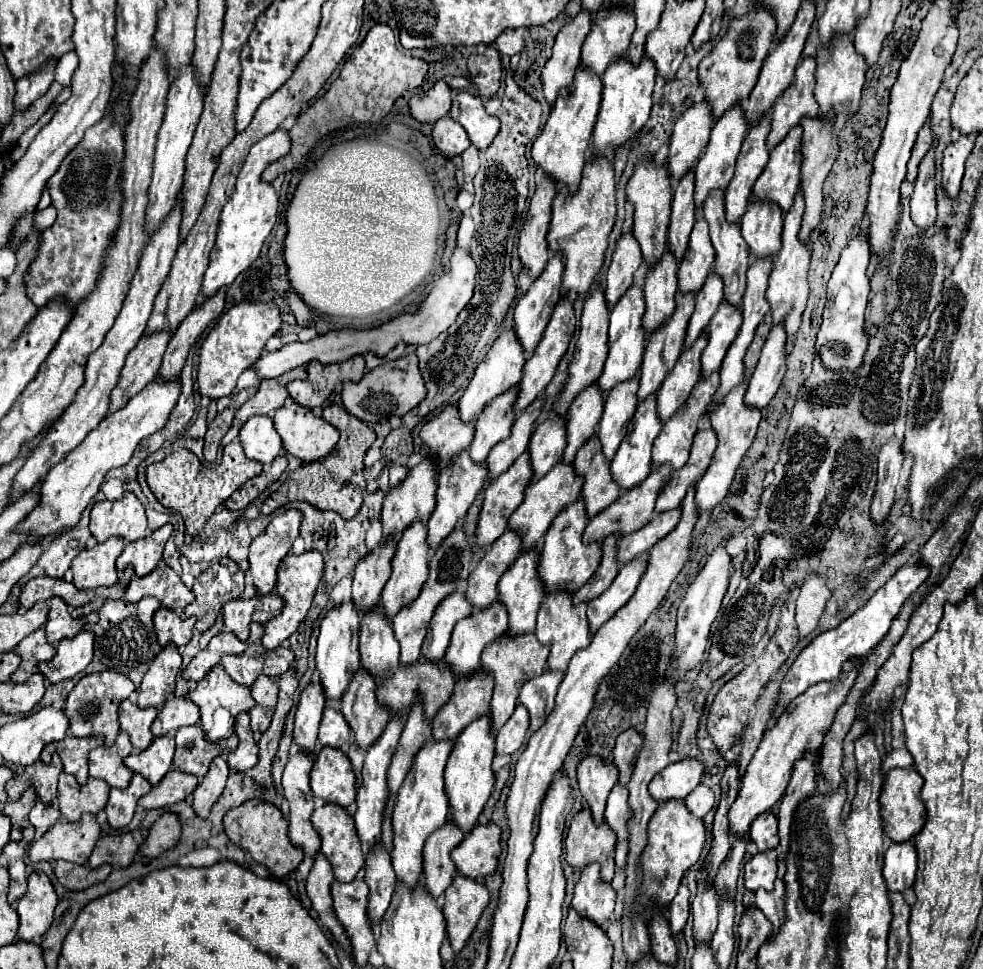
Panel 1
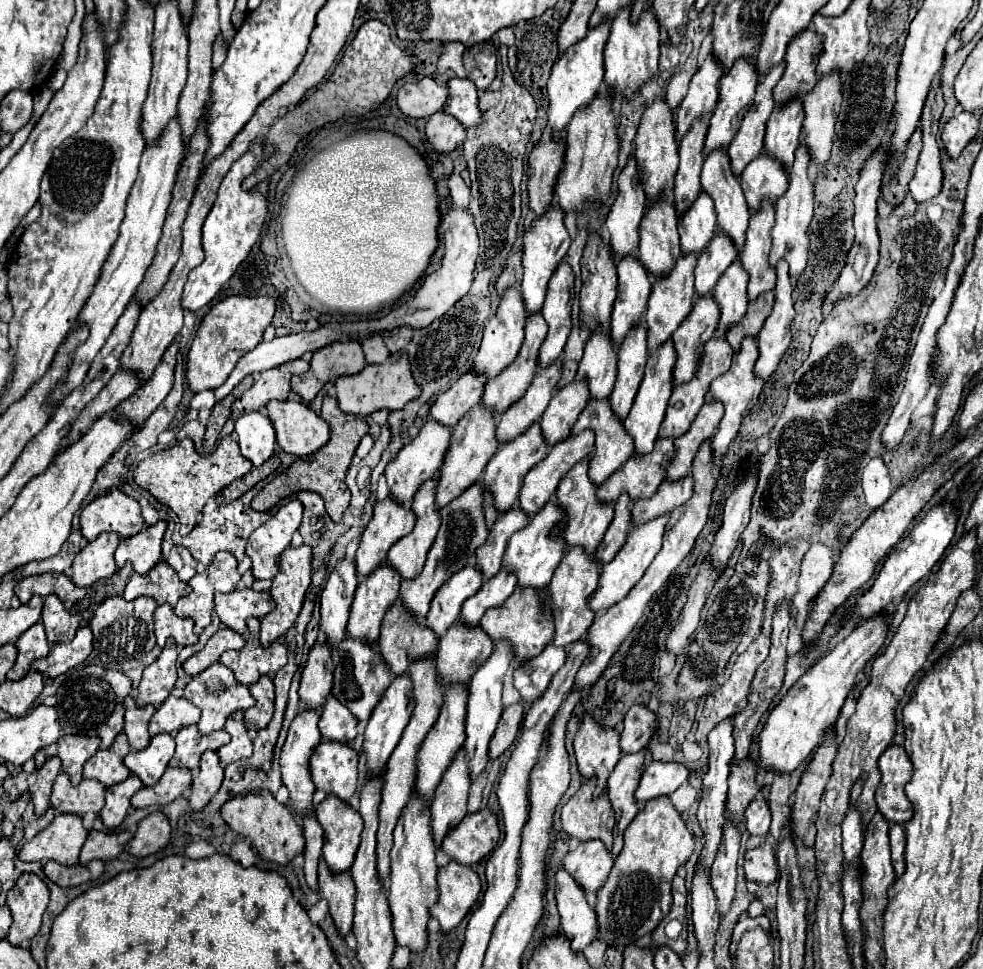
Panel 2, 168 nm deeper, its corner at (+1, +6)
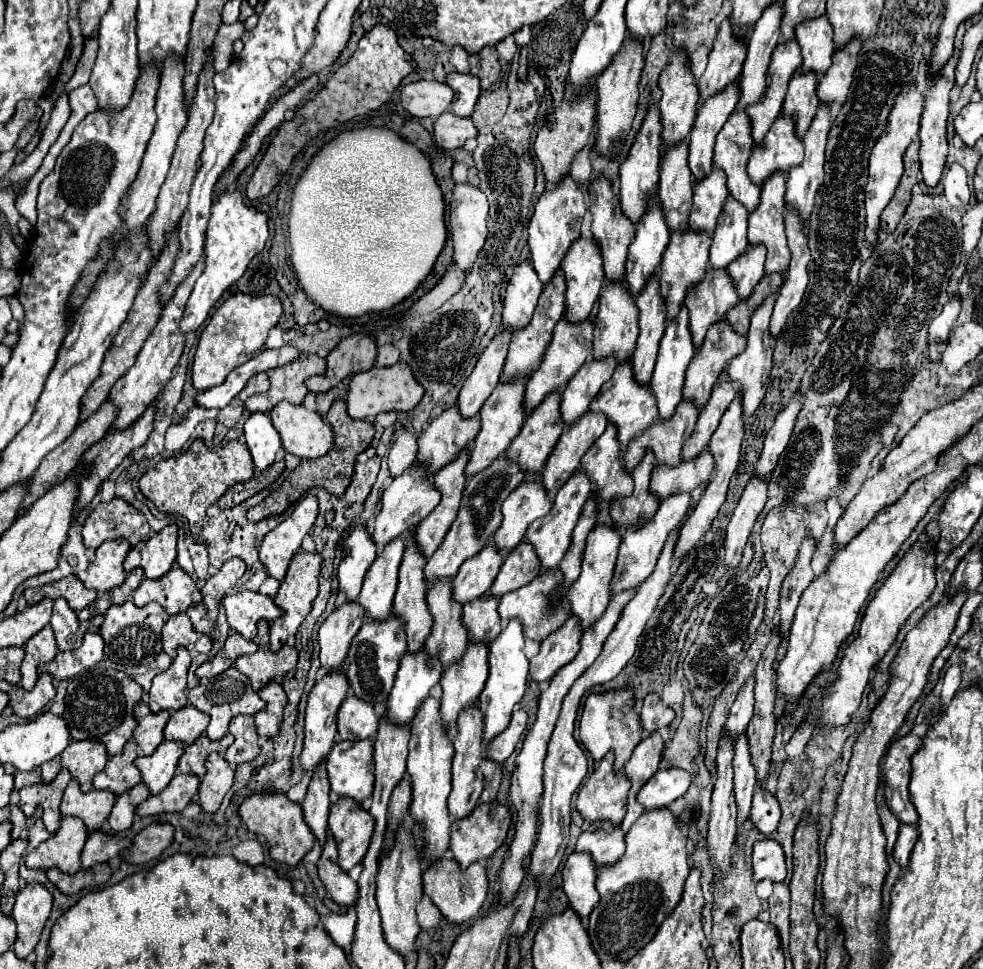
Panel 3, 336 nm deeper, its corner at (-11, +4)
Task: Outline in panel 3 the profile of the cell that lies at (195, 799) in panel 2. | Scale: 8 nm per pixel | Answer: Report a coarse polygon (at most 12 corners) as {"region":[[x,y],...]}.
{"region":[[219,753],[205,761],[199,803],[215,813],[233,785],[233,769]]}

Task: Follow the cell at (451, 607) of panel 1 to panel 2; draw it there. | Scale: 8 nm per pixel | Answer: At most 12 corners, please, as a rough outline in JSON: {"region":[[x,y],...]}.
{"region":[[463,567],[439,587],[427,627],[439,637],[459,619],[483,575]]}

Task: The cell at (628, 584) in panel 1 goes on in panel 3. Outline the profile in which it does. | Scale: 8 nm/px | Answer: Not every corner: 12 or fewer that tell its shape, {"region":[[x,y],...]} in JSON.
{"region":[[689,495],[661,501],[653,521],[623,535],[611,593],[635,589],[655,569]]}

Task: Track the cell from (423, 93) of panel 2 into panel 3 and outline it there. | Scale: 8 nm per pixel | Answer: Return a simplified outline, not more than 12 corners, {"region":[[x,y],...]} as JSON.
{"region":[[439,81],[409,83],[401,105],[413,117],[437,119],[453,91]]}

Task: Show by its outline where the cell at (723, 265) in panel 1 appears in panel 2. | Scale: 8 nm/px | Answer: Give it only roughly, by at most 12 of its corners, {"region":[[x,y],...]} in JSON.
{"region":[[725,149],[705,155],[701,183],[719,229],[741,249],[751,211]]}

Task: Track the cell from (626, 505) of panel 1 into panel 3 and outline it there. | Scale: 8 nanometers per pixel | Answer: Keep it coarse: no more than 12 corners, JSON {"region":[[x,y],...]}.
{"region":[[681,401],[671,421],[655,421],[623,455],[631,473],[647,451],[677,467],[699,411]]}

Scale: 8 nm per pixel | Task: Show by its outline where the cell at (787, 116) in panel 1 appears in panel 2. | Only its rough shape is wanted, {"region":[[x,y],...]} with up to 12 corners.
{"region":[[801,31],[785,53],[787,69],[773,89],[779,107],[817,83],[821,43]]}

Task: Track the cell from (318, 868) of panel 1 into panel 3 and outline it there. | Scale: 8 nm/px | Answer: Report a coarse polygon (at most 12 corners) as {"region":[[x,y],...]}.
{"region":[[323,763],[303,801],[305,823],[327,843],[329,781]]}

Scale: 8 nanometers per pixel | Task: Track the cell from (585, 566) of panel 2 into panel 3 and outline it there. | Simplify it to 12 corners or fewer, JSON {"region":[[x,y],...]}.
{"region":[[597,525],[567,589],[581,631],[605,613],[621,533]]}

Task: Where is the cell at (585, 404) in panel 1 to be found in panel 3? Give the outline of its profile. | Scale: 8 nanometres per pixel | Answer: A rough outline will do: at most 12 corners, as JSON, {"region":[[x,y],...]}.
{"region":[[607,285],[593,357],[629,363],[637,345],[633,297]]}

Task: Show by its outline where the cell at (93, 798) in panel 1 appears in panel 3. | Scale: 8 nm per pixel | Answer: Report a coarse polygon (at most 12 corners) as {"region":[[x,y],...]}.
{"region":[[71,779],[61,815],[75,815],[89,831],[101,829],[117,797],[111,791],[81,793]]}

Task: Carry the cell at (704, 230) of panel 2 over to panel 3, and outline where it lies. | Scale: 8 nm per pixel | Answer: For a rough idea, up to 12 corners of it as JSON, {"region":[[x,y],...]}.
{"region":[[725,173],[693,185],[691,231],[715,231],[727,195]]}

